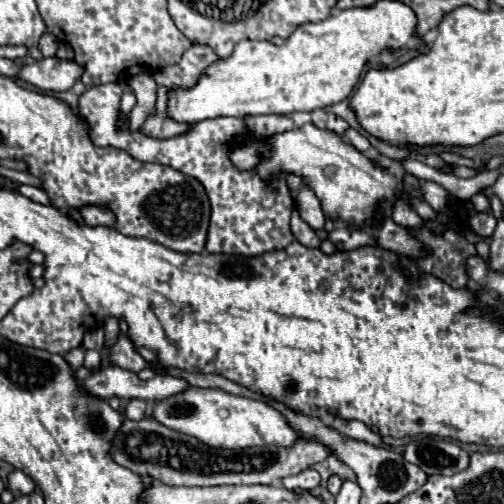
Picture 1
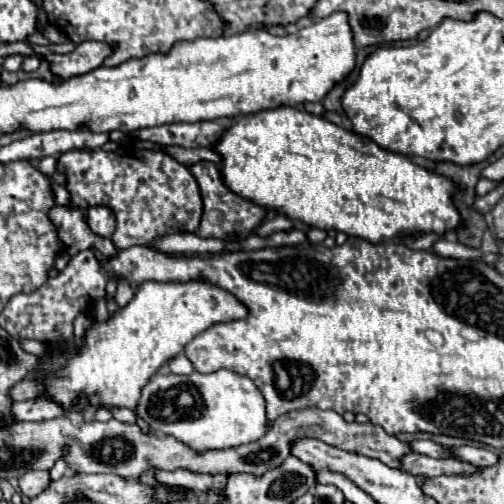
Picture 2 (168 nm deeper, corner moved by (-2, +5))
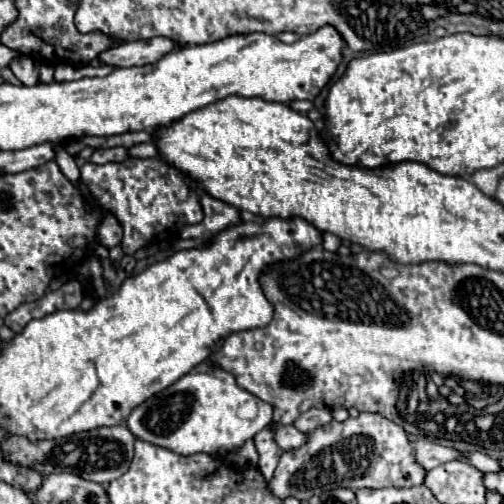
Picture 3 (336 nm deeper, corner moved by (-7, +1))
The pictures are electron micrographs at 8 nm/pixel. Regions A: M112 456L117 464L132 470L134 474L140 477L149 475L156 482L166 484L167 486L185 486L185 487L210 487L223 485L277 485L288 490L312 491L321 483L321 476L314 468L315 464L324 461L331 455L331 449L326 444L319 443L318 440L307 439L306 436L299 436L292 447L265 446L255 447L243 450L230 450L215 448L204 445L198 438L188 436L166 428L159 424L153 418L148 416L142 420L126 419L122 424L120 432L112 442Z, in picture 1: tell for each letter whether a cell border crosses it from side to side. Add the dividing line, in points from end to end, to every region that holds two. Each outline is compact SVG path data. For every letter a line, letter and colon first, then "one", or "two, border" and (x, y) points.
A: two, border (313, 467), (310, 466), (293, 475), (285, 476), (279, 483)

